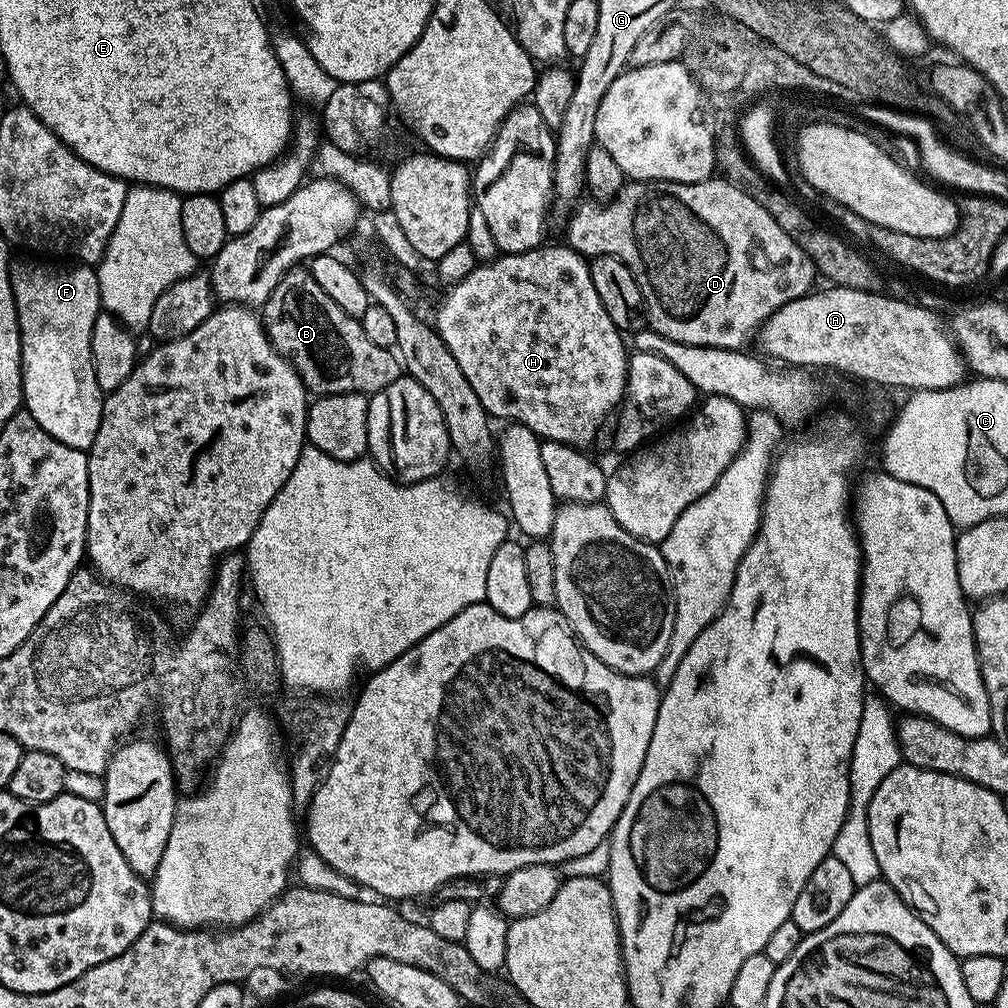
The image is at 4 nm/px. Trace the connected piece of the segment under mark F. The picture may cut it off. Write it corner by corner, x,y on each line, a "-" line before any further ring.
55,263
16,264
10,268
12,297
18,314
20,341
22,342
22,386
25,411
51,437
74,449
89,450
101,425
101,412
104,409
104,396
98,386
91,358
91,331
95,319
102,313
100,291
96,268
92,266
68,266
55,268

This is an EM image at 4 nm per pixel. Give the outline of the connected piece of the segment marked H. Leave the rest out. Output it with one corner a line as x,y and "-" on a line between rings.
541,246
529,252
510,252
496,256
491,262
481,263
462,282
451,285
444,296
444,301
435,309
434,327
437,334
446,342
450,354
454,354
462,374
466,374
466,382
478,394
478,402
488,411
489,417
496,416
503,422
515,422
526,426
535,436
544,440
557,440
559,443
571,446
584,446
591,438
592,432
588,428
596,428
608,416
608,411
615,409
624,399
624,387
628,381
629,349
626,347
625,337
610,322
610,314
606,314
606,306
602,306
602,298
598,298
598,290
594,290
594,282
590,278
589,261
573,248
548,248

